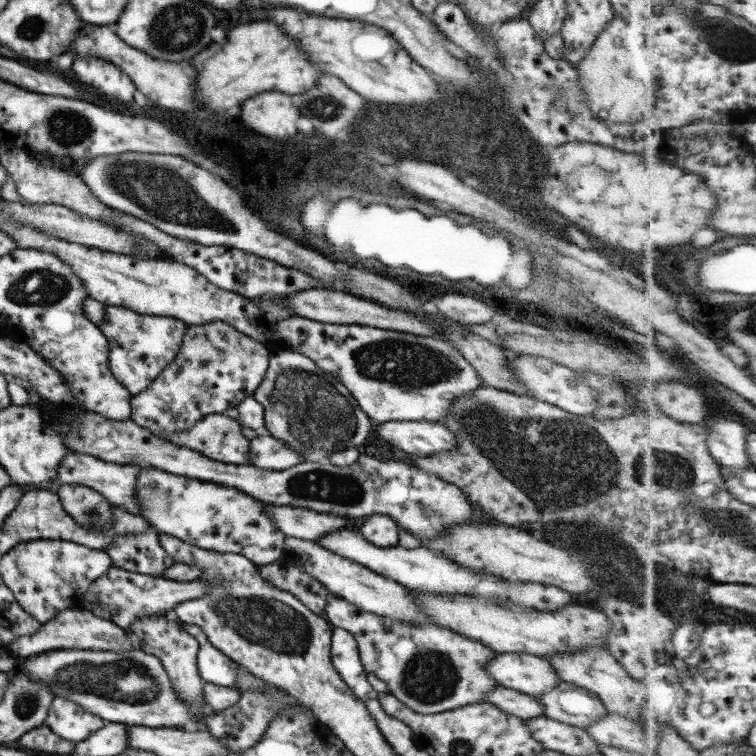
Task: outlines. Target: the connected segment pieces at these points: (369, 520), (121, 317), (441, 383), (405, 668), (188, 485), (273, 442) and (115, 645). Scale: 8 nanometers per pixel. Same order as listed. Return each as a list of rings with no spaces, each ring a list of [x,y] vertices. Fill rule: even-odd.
[[[382,514],[365,517],[365,522],[359,528],[363,538],[379,548],[397,545],[398,529],[399,526],[392,518]]]
[[[121,305],[104,307],[104,317],[97,324],[107,339],[108,369],[117,382],[120,382],[132,395],[141,392],[168,365],[178,351],[187,325],[177,317],[142,315]]]
[[[291,315],[274,321],[274,335],[265,341],[265,347],[269,352],[282,349],[307,356],[322,372],[337,376],[338,382],[353,395],[358,407],[376,424],[413,420],[442,423],[447,418],[449,405],[455,399],[484,386],[473,367],[459,354],[456,346],[435,336],[425,337],[358,324],[321,323]]]
[[[336,595],[329,596],[324,611],[327,623],[331,627],[346,630],[353,637],[357,643],[361,666],[366,674],[374,674],[382,680],[388,688],[388,693],[400,700],[412,712],[425,715],[437,714],[467,706],[466,704],[481,703],[484,701],[485,692],[499,685],[491,678],[487,678],[487,674],[483,672],[485,664],[493,660],[493,656],[497,657],[497,653],[447,628],[425,623],[417,626],[403,624],[385,616],[359,610],[357,606],[345,602]]]
[[[145,466],[136,474],[134,497],[138,515],[159,533],[203,550],[239,554],[258,566],[284,558],[282,548],[285,536],[263,512],[269,504],[257,502],[257,499],[236,488]]]
[[[265,432],[248,441],[248,459],[257,468],[281,471],[303,461],[292,448]]]
[[[82,608],[64,609],[59,611],[53,619],[40,625],[35,635],[16,637],[9,644],[10,654],[16,659],[44,653],[55,649],[96,650],[96,651],[131,651],[131,644],[127,642],[125,631],[109,620],[95,618],[91,612]]]

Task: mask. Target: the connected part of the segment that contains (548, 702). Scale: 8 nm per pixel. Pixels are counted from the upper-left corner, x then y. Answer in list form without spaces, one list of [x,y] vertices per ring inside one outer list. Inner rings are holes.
[[[559,681],[534,699],[549,720],[583,730],[607,713],[602,702],[592,692],[563,681]]]

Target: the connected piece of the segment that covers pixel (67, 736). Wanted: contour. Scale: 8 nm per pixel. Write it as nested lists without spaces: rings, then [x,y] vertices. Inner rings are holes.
[[[60,696],[50,702],[44,721],[44,726],[53,734],[73,743],[85,740],[105,724],[101,718],[83,711],[78,704]]]

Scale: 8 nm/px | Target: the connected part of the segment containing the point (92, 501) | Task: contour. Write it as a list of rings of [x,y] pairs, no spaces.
[[[62,484],[56,491],[62,509],[83,528],[104,529],[110,525],[111,504],[92,488]]]

